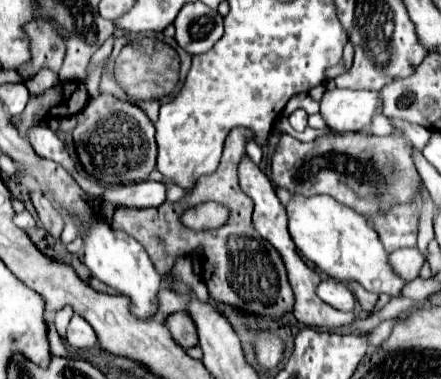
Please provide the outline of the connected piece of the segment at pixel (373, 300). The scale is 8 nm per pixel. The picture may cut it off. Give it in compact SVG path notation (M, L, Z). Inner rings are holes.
M355 281L349 283L349 289L353 291L353 295L355 295L357 303L361 305L361 309L363 309L365 313L373 313L373 309L375 309L379 297L373 295L373 293L369 293L369 291L365 291L365 289L363 289L359 283L355 283Z

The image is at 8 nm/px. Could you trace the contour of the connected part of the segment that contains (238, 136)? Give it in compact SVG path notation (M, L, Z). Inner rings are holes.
M243 127L229 131L217 171L201 177L197 181L195 189L181 201L177 201L177 203L165 201L159 207L137 209L137 211L135 209L131 209L131 211L117 209L111 217L111 225L119 227L119 231L127 231L127 235L137 239L145 247L155 269L161 275L165 275L181 255L201 251L201 255L203 255L201 257L201 279L207 285L213 301L239 309L255 319L277 321L287 311L291 311L291 307L295 303L295 295L287 281L287 271L283 267L283 259L279 259L279 253L275 251L275 247L271 247L271 243L267 243L255 231L253 221L251 221L251 215L253 215L251 197L247 197L237 183L237 165L239 165L241 157L245 155L245 141L249 137L253 137L253 133ZM209 199L219 201L231 209L229 221L215 233L187 229L181 223L179 215L187 207L209 201Z

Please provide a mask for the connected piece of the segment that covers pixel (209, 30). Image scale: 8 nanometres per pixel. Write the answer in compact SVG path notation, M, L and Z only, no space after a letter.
M201 1L187 3L175 19L175 41L191 55L209 51L223 35L223 17Z

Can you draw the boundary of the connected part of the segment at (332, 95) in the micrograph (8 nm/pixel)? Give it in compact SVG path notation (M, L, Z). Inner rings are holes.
M327 89L319 101L319 113L329 129L337 131L365 131L371 117L379 111L379 95L375 91L353 91L353 89Z

